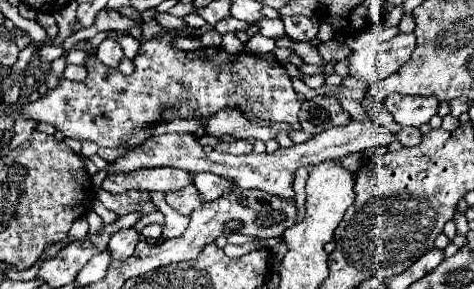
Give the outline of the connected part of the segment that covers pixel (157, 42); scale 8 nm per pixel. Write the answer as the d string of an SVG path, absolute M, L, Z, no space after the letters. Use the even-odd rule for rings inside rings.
M139 26L131 28L129 34L139 40L139 52L133 58L133 66L135 66L133 74L129 74L129 76L117 74L117 70L105 66L99 58L89 56L85 60L85 68L87 68L85 80L77 82L77 80L61 78L59 86L55 90L49 90L47 96L39 98L37 102L23 104L21 114L25 118L49 122L69 138L77 138L81 142L91 140L105 148L119 148L125 138L129 138L137 128L141 128L145 124L171 122L171 120L181 120L181 118L199 118L201 124L205 124L209 114L213 114L225 106L233 106L241 112L251 110L253 114L257 114L263 120L287 122L293 130L301 128L297 114L299 114L303 98L293 92L291 80L289 80L287 72L281 68L281 64L277 62L277 58L259 60L247 52L229 56L221 48L201 48L201 50L193 50L193 52L183 52L173 46L173 32L165 32L165 34L145 40Z

